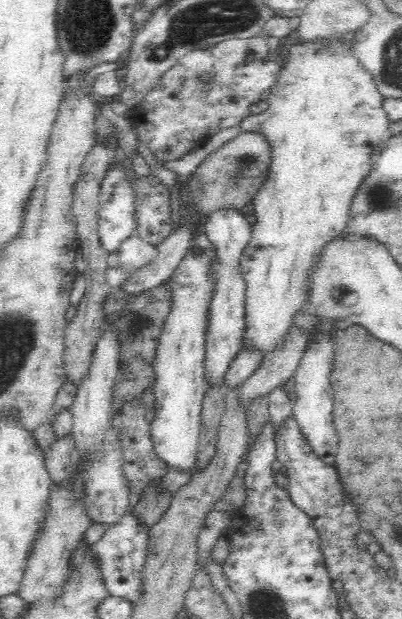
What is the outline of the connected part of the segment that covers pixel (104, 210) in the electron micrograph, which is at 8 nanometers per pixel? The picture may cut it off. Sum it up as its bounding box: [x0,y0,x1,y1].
[97,158,134,255]

